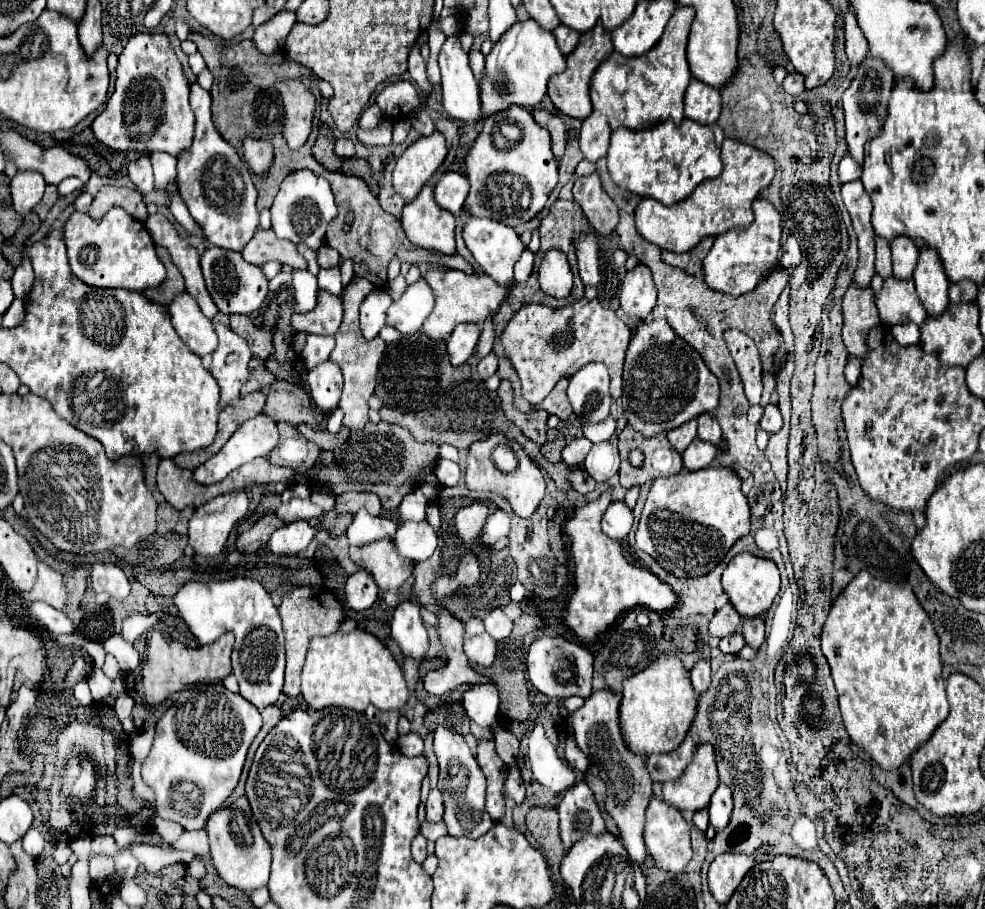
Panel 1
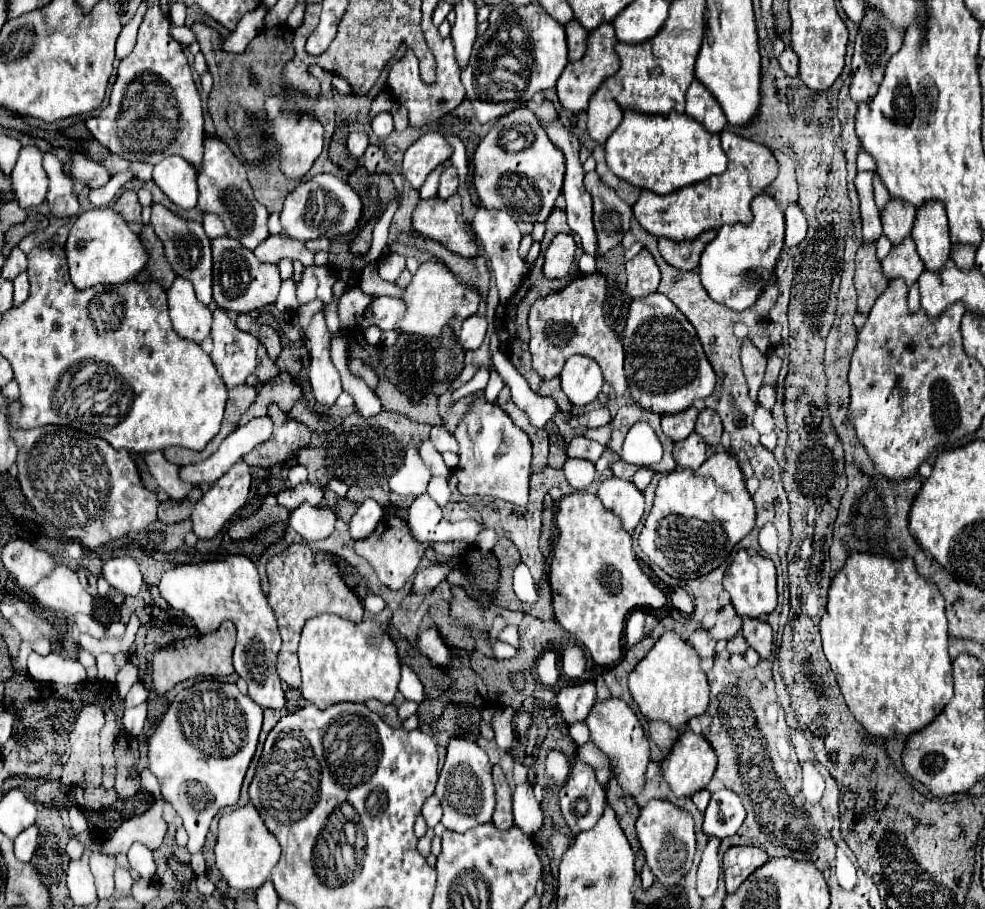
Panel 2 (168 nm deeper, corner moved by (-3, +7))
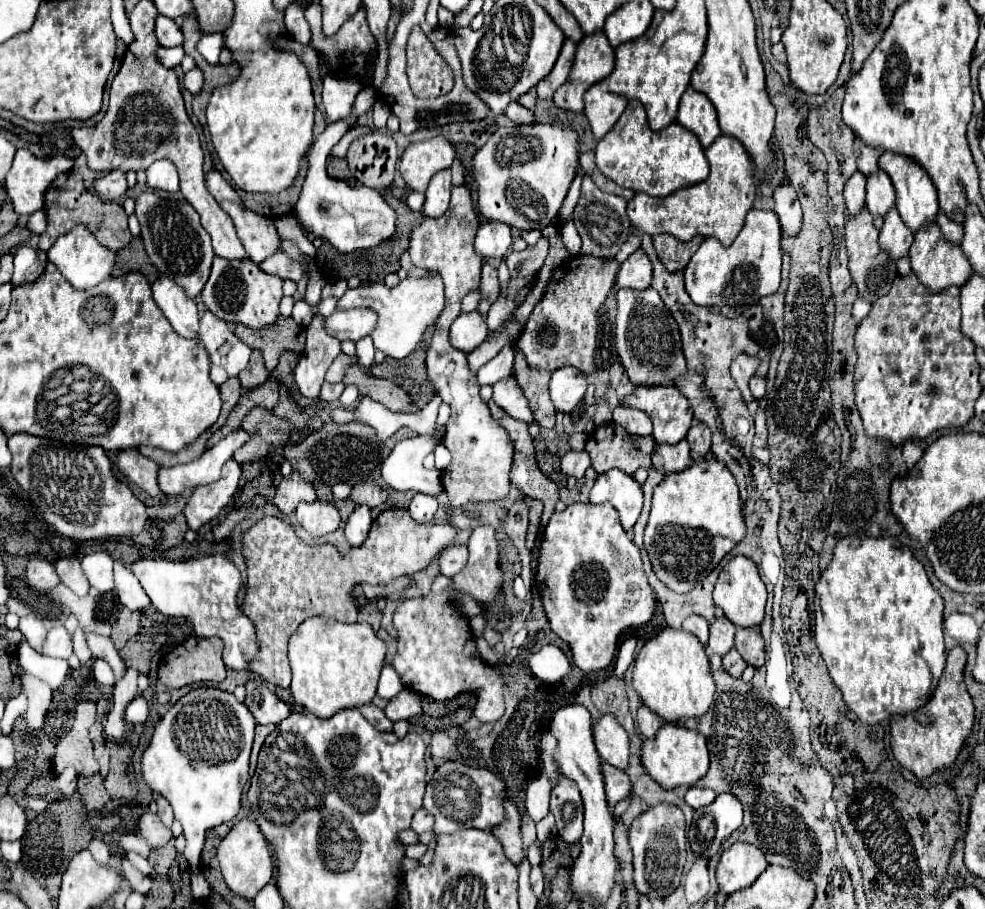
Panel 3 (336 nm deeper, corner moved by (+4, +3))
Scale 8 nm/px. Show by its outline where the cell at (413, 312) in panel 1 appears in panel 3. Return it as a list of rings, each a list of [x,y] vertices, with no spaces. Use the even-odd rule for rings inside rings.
[[[354,308],[354,310],[334,310],[332,316],[326,318],[326,330],[338,340],[358,342],[360,338],[372,334],[378,324],[378,314],[370,308]]]

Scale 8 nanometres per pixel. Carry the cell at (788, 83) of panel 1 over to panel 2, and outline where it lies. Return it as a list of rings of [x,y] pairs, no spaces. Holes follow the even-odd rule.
[[[785,48],[785,50],[781,52],[779,64],[781,64],[781,68],[785,70],[785,74],[797,76],[797,72],[799,72],[799,58],[797,58],[797,54],[795,54],[791,48]]]

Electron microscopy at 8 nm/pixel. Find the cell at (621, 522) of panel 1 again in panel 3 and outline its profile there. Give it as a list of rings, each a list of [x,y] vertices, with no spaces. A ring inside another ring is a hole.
[[[614,468],[596,478],[590,490],[590,502],[610,502],[618,510],[624,530],[632,530],[642,510],[642,488],[632,476]]]

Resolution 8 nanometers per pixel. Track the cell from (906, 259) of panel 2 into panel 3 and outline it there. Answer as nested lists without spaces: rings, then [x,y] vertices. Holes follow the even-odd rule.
[[[890,210],[888,218],[884,220],[884,226],[880,230],[880,248],[890,254],[894,262],[898,262],[902,256],[908,254],[910,246],[914,242],[914,234],[906,230],[906,224],[902,222],[898,210]]]

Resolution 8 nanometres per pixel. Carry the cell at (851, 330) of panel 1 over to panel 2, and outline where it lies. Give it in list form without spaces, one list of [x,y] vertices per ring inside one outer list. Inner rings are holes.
[[[875,242],[861,244],[855,258],[855,288],[859,294],[859,312],[867,314],[873,302],[887,290],[881,262],[875,254]]]

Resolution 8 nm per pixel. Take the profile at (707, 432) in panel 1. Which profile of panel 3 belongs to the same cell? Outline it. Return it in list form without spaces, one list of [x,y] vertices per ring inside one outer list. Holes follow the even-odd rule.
[[[696,420],[692,424],[692,428],[688,430],[688,436],[686,436],[686,440],[690,442],[690,456],[694,460],[700,460],[700,458],[704,458],[708,454],[708,450],[710,450],[710,438],[712,438],[710,428],[704,422]]]

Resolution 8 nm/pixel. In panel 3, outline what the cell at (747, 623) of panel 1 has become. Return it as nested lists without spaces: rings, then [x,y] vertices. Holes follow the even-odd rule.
[[[738,628],[736,630],[736,650],[746,660],[746,664],[752,664],[760,668],[766,658],[764,650],[764,638],[756,628]]]

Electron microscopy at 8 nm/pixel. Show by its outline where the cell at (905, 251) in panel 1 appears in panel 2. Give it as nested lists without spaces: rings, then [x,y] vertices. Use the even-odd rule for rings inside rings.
[[[893,198],[881,210],[883,234],[893,242],[899,244],[905,236],[911,234],[915,220],[915,208],[909,202],[893,202]]]

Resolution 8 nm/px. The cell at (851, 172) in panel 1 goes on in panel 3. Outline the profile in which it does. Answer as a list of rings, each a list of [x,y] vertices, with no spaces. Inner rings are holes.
[[[882,154],[878,158],[878,168],[888,172],[888,176],[892,178],[896,194],[898,194],[896,208],[898,208],[904,224],[914,234],[924,230],[928,224],[936,222],[940,206],[938,206],[938,196],[936,196],[934,184],[930,182],[930,178],[926,178],[926,174],[922,174],[922,170],[918,170],[918,166],[914,166],[914,162],[906,162],[906,158],[898,158],[898,154]]]

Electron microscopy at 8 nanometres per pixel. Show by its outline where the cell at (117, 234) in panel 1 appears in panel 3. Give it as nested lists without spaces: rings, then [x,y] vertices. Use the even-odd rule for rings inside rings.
[[[78,224],[68,234],[64,234],[62,238],[58,238],[54,242],[54,246],[48,250],[48,260],[52,264],[56,264],[56,268],[60,270],[60,274],[76,290],[86,290],[86,288],[94,288],[100,282],[112,278],[112,270],[116,266],[116,252],[108,250],[106,246],[102,246],[96,240],[96,236],[84,224]]]

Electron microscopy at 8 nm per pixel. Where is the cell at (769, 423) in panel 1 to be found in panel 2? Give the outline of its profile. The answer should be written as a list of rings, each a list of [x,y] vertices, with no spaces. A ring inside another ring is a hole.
[[[763,384],[763,388],[759,390],[759,404],[767,410],[771,410],[775,406],[775,386]]]

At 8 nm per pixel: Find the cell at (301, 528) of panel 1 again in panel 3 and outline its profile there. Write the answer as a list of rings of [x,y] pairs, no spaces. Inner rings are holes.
[[[302,502],[296,508],[296,518],[310,536],[326,536],[340,526],[340,514],[336,506],[328,502]]]

